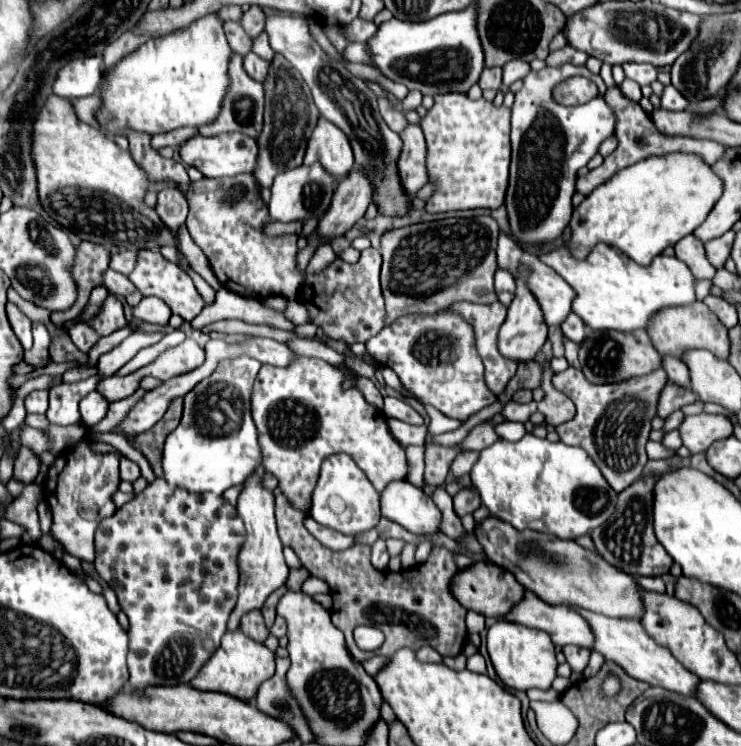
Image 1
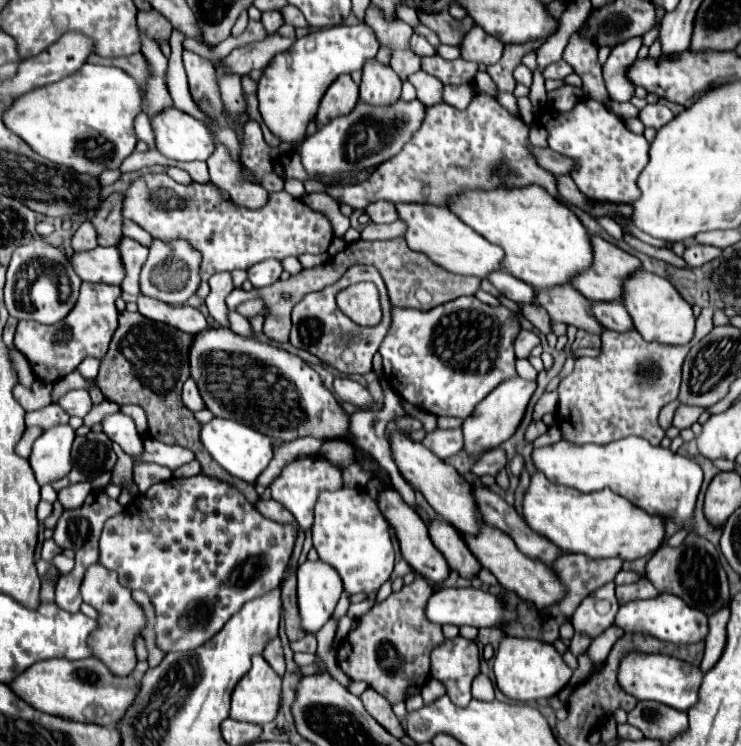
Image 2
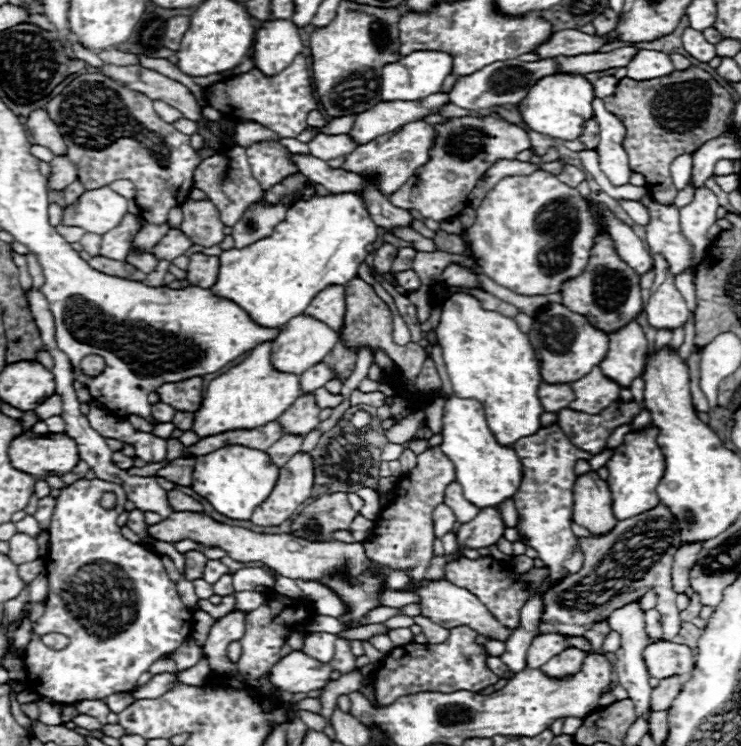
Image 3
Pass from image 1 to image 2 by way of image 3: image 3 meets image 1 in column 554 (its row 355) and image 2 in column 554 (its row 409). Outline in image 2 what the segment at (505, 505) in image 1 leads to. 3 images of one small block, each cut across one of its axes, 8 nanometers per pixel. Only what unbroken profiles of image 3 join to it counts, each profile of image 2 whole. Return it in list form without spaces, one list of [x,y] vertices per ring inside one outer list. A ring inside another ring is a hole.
[[[538,470],[532,474],[530,486],[526,488],[526,492],[522,496],[522,512],[524,512],[524,520],[528,522],[528,526],[532,530],[536,530],[538,534],[546,536],[548,540],[552,540],[558,548],[562,548],[562,552],[580,552],[580,554],[586,554],[590,558],[618,556],[622,560],[636,560],[636,558],[642,558],[646,554],[654,552],[664,540],[664,520],[662,518],[646,514],[644,510],[632,506],[632,502],[614,494],[612,490],[604,488],[600,492],[582,494],[578,490],[564,488],[560,484],[550,482]]]

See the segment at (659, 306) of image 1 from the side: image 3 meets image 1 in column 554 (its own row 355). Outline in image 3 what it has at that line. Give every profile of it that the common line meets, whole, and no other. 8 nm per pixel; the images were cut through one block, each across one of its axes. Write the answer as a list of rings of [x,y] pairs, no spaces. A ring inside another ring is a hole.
[[[272,342],[260,344],[250,352],[250,356],[244,362],[230,368],[228,372],[224,372],[222,376],[214,378],[208,384],[202,406],[196,410],[192,426],[192,430],[200,438],[222,434],[228,430],[258,428],[266,422],[280,418],[288,410],[288,406],[294,404],[294,400],[302,394],[300,378],[296,374],[274,370],[270,352],[272,352]]]

